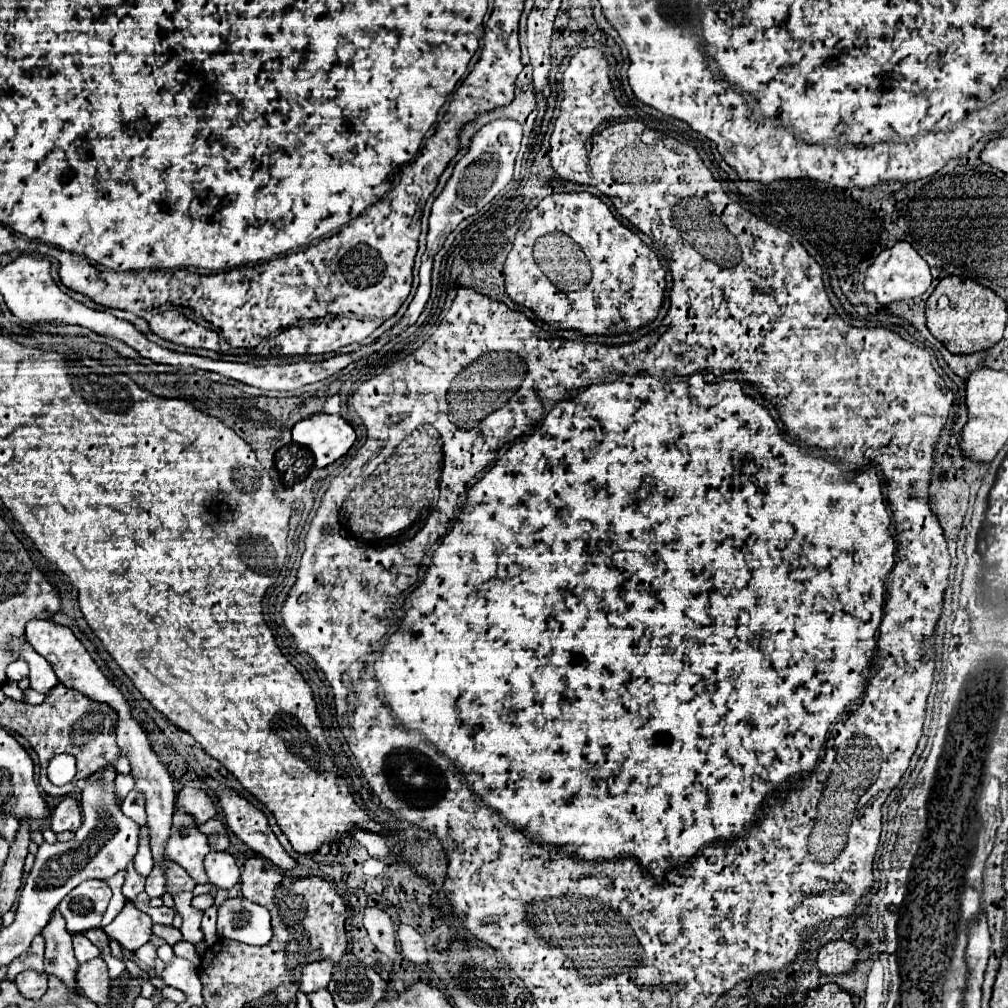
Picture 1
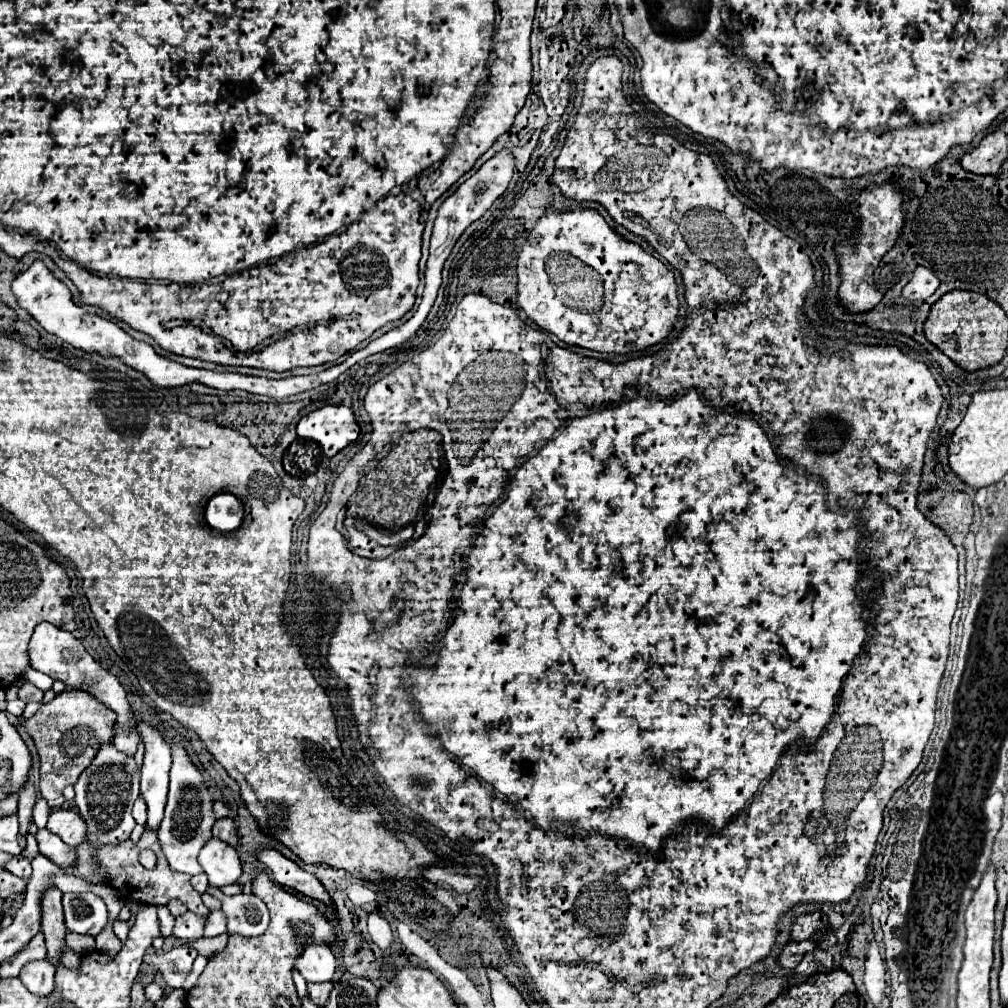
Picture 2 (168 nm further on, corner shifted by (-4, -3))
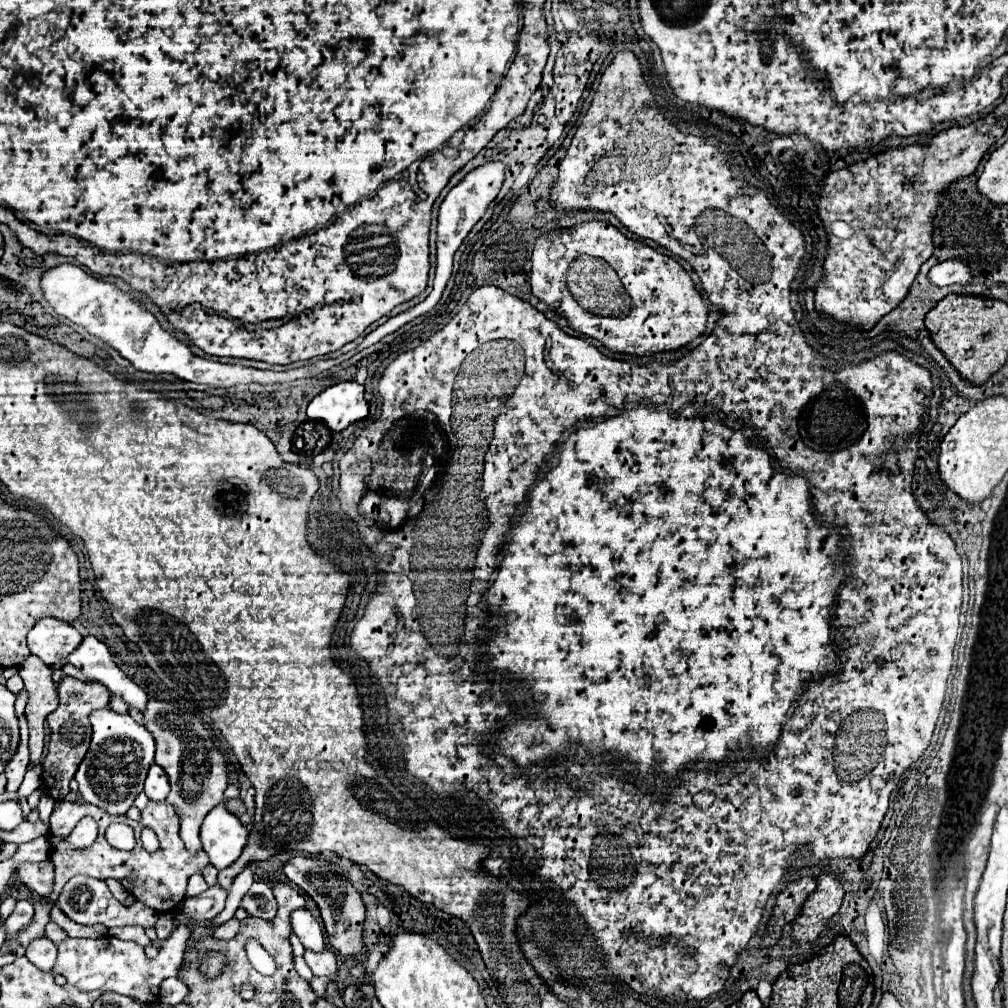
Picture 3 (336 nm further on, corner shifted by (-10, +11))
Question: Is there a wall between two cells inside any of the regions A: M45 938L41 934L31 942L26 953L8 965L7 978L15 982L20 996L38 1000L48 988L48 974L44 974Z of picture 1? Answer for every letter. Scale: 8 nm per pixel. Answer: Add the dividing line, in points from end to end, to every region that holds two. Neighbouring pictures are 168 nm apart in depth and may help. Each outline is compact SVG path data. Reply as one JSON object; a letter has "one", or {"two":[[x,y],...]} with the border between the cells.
{"A":{"two":[[43,974],[38,973],[34,969],[27,969],[23,970],[14,980]]}}

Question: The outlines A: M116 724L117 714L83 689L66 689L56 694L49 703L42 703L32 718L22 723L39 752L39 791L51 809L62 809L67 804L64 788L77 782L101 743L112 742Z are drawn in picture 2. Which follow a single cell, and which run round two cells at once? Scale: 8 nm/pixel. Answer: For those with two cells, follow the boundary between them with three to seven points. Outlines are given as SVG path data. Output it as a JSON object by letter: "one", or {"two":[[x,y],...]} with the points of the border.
{"A":"one"}

